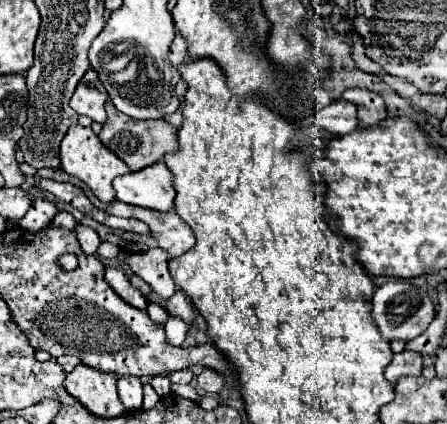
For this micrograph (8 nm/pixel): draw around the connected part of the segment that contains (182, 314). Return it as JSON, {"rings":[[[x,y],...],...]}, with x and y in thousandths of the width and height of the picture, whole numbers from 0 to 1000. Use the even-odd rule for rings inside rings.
{"rings":[[[403,684],[385,698],[385,703],[376,703],[376,708],[362,708],[349,689],[340,689],[340,698],[331,703],[336,712],[349,712],[349,717],[358,717],[362,726],[371,726],[380,741],[394,741],[398,750],[407,750],[412,759],[421,759],[421,764],[430,764],[434,759],[434,750],[438,750],[438,731],[434,731],[434,717],[416,703],[416,693],[407,693]]]}

